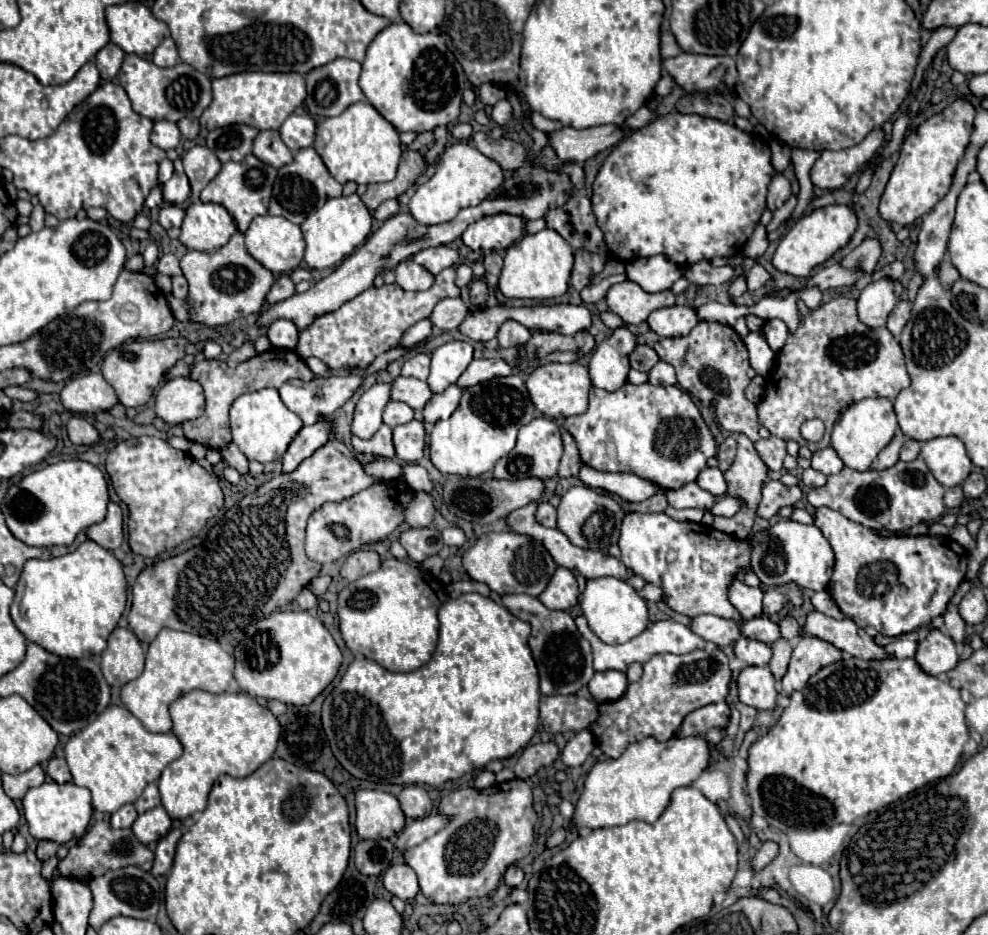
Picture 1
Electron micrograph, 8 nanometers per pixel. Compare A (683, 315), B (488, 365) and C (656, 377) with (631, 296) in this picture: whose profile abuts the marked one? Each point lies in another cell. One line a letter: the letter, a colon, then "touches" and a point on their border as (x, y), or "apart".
A: touches (659, 308)
B: apart
C: apart

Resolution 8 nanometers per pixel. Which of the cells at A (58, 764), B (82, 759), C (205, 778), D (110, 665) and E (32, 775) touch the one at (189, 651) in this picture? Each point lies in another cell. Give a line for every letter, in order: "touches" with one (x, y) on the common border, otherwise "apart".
A: apart
B: touches (142, 723)
C: touches (186, 693)
D: touches (140, 673)
E: apart

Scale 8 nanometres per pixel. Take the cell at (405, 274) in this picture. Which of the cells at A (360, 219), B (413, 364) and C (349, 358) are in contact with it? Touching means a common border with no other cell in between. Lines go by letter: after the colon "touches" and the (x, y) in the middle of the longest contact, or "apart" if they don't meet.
A: apart
B: apart
C: touches (415, 290)

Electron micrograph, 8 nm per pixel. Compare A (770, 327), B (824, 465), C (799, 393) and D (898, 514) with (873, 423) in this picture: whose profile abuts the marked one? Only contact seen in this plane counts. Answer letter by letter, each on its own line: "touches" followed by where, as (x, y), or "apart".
A: apart
B: touches (838, 456)
C: touches (850, 405)
D: touches (857, 469)

